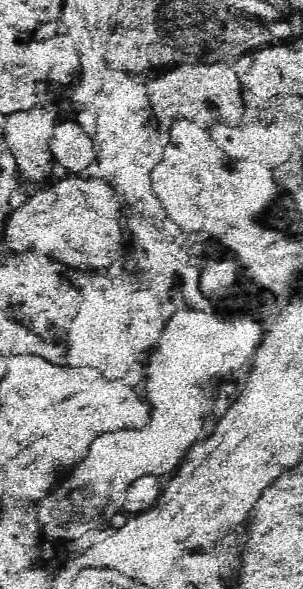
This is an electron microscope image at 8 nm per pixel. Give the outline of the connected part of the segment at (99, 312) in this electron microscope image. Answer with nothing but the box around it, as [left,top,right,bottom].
[67,284,135,380]

